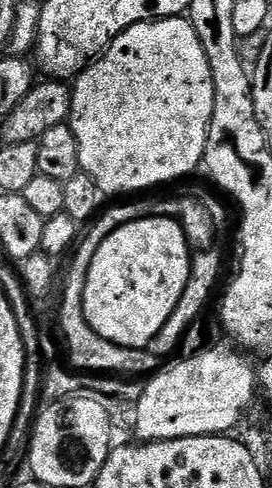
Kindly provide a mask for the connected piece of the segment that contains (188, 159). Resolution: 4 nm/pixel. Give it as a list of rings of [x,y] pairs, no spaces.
[[[179,16],[176,18],[158,18],[155,22],[141,22],[132,28],[128,28],[120,36],[116,36],[116,40],[109,46],[105,52],[99,54],[77,78],[73,79],[72,89],[70,91],[70,117],[68,124],[72,128],[72,136],[76,136],[76,148],[80,148],[80,164],[82,165],[81,173],[86,174],[97,184],[99,191],[103,195],[106,194],[130,194],[133,190],[146,190],[149,186],[158,186],[161,182],[170,182],[173,178],[182,178],[185,174],[190,174],[194,169],[203,165],[206,157],[206,141],[208,140],[208,128],[212,120],[212,108],[214,107],[214,85],[212,84],[212,68],[208,68],[208,56],[204,52],[204,44],[200,44],[200,36],[196,36],[196,28],[190,22],[189,17]]]

